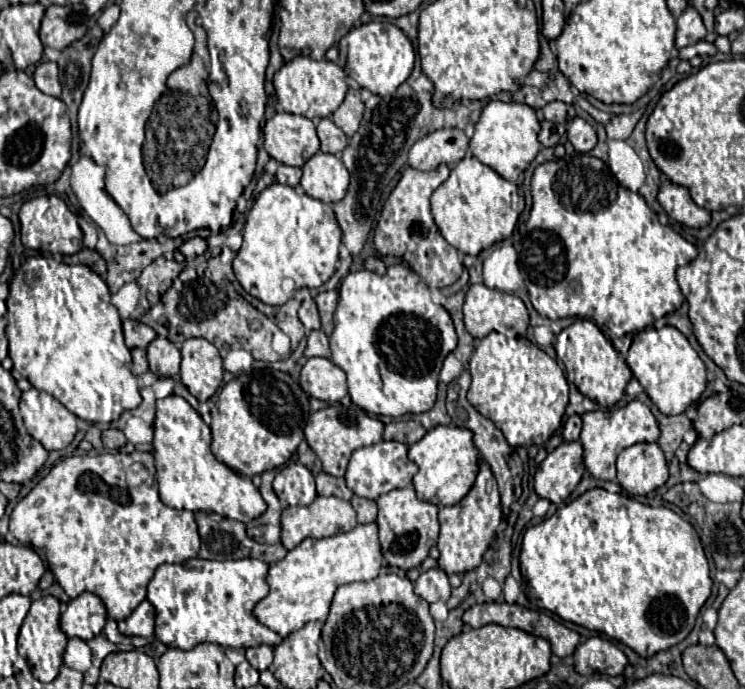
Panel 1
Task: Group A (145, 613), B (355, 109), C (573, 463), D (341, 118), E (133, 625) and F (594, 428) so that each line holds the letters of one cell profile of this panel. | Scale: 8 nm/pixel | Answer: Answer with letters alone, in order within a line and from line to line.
A E
B D
C
F

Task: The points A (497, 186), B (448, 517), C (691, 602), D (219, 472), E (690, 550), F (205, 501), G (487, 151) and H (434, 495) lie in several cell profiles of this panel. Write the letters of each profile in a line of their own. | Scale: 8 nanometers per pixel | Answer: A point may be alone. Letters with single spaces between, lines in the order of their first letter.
A
B
C E
D F
G
H

